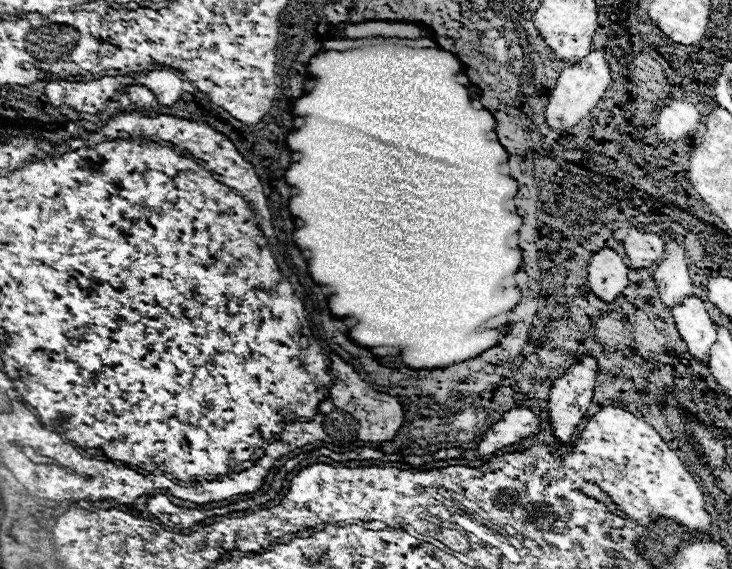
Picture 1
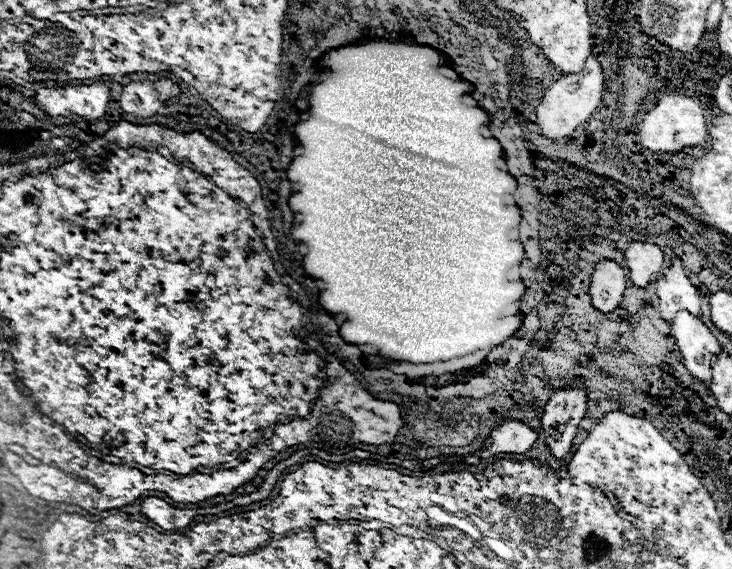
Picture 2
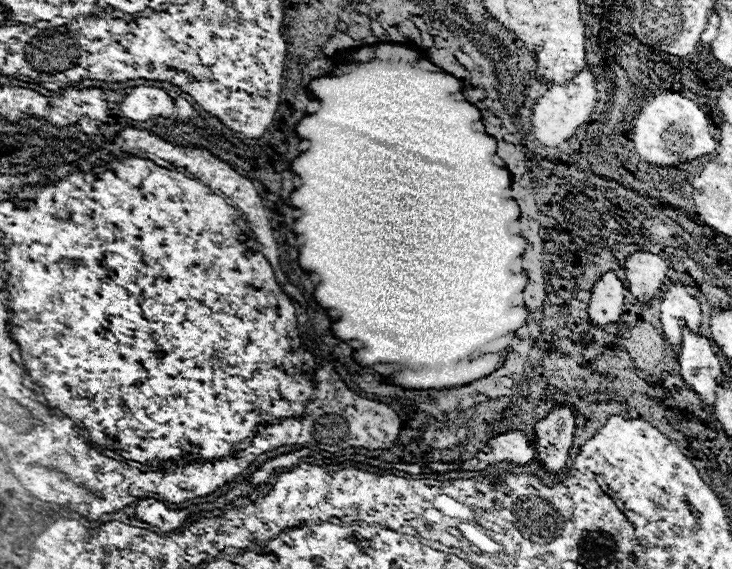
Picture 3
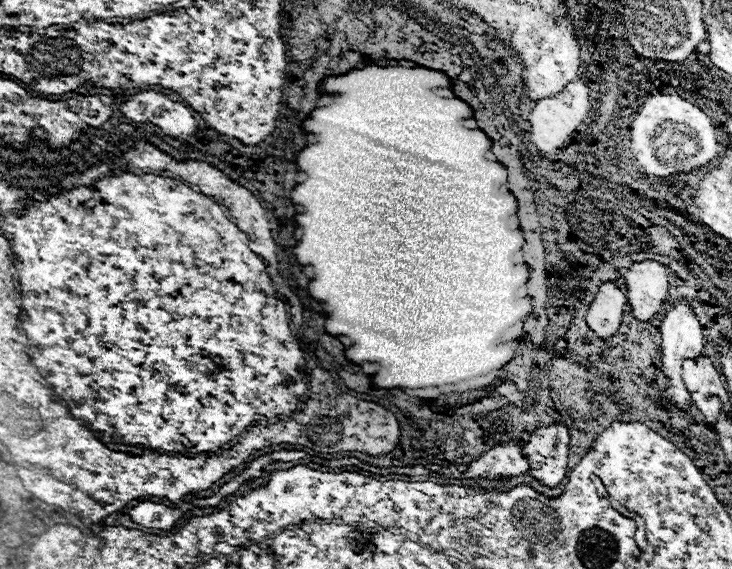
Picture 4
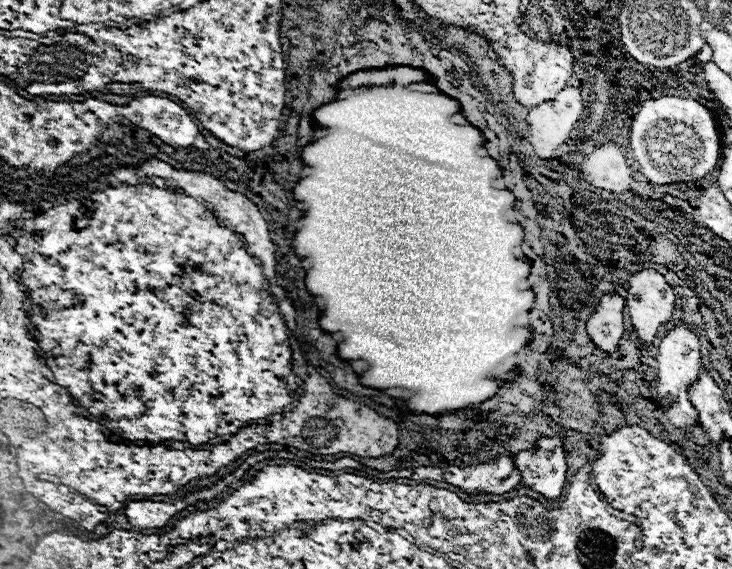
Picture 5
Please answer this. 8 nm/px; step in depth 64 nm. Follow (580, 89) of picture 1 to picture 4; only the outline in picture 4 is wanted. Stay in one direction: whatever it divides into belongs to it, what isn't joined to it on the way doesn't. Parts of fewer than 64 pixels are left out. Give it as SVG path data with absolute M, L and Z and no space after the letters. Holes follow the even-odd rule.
M578 78L572 80L564 90L556 92L554 96L542 98L536 102L532 114L528 116L530 124L532 124L532 142L542 150L542 152L550 152L558 146L562 146L570 134L588 118L590 112L590 90L588 90L588 82Z

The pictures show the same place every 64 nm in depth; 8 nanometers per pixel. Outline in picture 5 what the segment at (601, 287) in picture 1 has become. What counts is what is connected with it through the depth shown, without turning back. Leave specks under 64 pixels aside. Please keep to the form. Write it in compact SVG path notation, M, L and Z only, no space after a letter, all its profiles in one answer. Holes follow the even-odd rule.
M604 294L600 298L600 304L586 322L592 342L604 352L614 352L618 346L618 340L624 332L624 320L622 320L624 306L626 298L618 294Z

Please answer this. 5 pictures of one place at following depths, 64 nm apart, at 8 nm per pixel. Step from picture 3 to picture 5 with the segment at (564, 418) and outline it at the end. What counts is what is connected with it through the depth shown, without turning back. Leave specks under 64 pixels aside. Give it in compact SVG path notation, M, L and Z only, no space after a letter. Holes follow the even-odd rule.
M560 436L540 438L532 450L516 454L522 484L532 486L544 498L558 498L566 482L566 456Z

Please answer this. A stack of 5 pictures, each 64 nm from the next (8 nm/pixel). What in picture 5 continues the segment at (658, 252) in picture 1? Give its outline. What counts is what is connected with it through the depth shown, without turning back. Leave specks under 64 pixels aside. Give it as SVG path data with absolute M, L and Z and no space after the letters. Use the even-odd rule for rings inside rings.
M644 268L638 270L636 274L632 274L628 278L628 298L626 298L626 306L632 318L632 324L640 336L642 342L652 344L654 336L662 330L662 326L666 326L672 318L672 310L674 310L674 290L670 288L670 284L664 280L664 276L654 270L654 268Z

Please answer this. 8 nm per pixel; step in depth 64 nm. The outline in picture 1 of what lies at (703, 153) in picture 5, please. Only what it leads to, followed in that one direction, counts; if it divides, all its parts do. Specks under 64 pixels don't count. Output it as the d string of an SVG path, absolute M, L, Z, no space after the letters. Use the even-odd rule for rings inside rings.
M670 102L658 116L658 134L666 140L678 140L680 136L692 136L700 122L700 114L690 102Z

